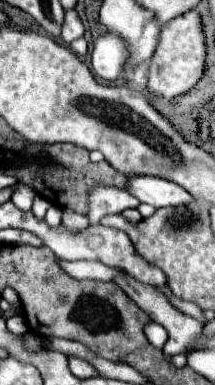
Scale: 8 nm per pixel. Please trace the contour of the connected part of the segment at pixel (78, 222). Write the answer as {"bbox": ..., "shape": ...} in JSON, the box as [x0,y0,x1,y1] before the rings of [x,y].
{"bbox":[63,210,89,232],"shape":[[[63,210],[63,226],[73,232],[83,232],[89,226],[87,216],[77,216],[71,210]]]}

